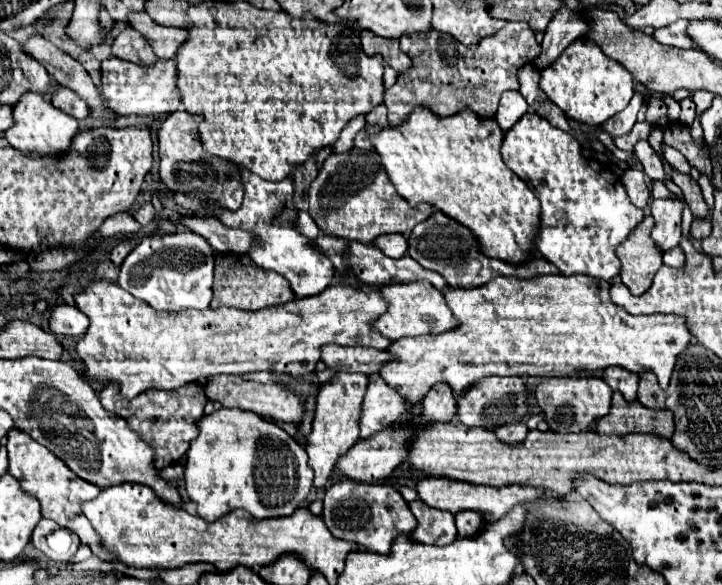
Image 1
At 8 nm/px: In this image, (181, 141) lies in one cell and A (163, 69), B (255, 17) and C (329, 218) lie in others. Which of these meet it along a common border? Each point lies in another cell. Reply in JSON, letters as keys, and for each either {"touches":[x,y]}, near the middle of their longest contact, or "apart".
{"A":{"touches":[172,113]},"B":{"touches":[205,149]},"C":"apart"}

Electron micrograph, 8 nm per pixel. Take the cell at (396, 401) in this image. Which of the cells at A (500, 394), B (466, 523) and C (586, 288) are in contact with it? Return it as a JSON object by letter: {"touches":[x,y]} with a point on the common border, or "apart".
{"A":"apart","B":"apart","C":{"touches":[395,389]}}

